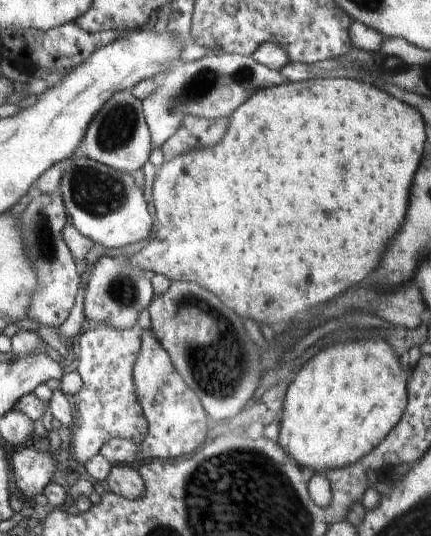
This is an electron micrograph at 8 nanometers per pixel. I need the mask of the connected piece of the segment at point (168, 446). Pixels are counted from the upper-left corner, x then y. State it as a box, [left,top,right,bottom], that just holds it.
[100,329,207,466]

